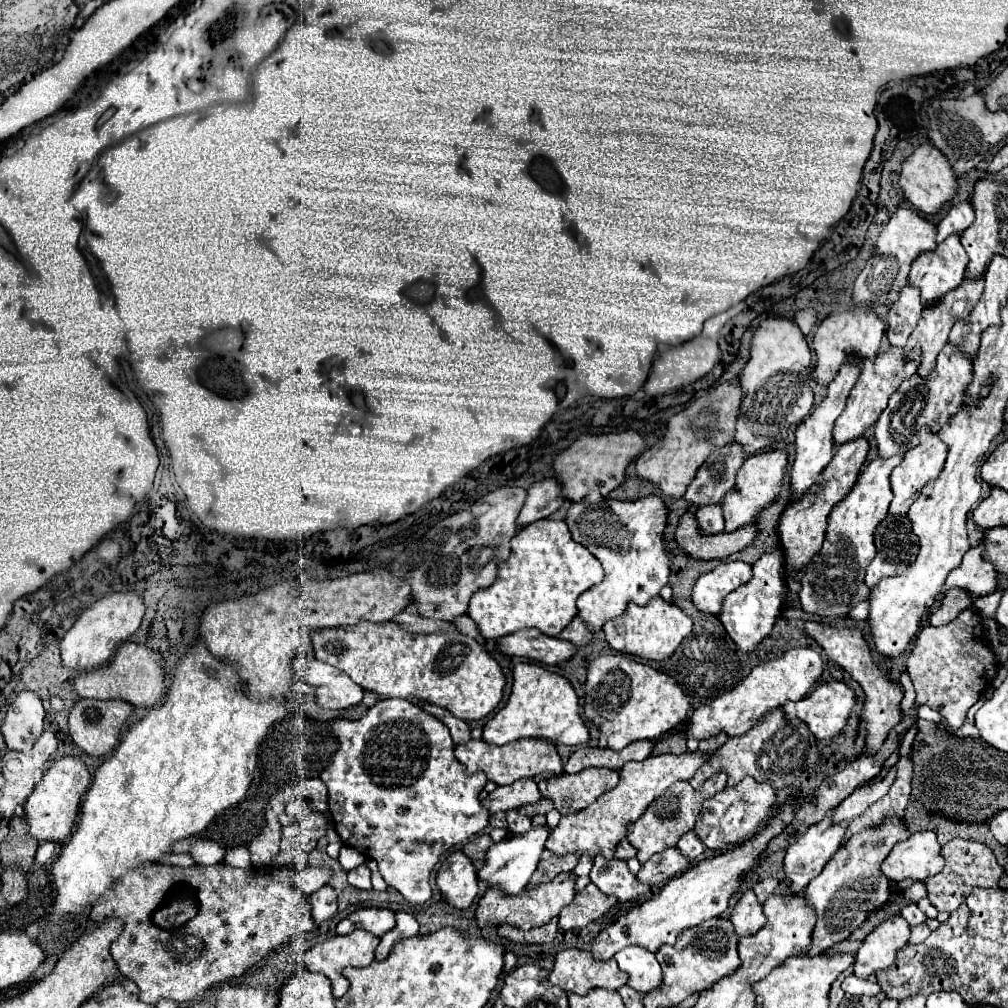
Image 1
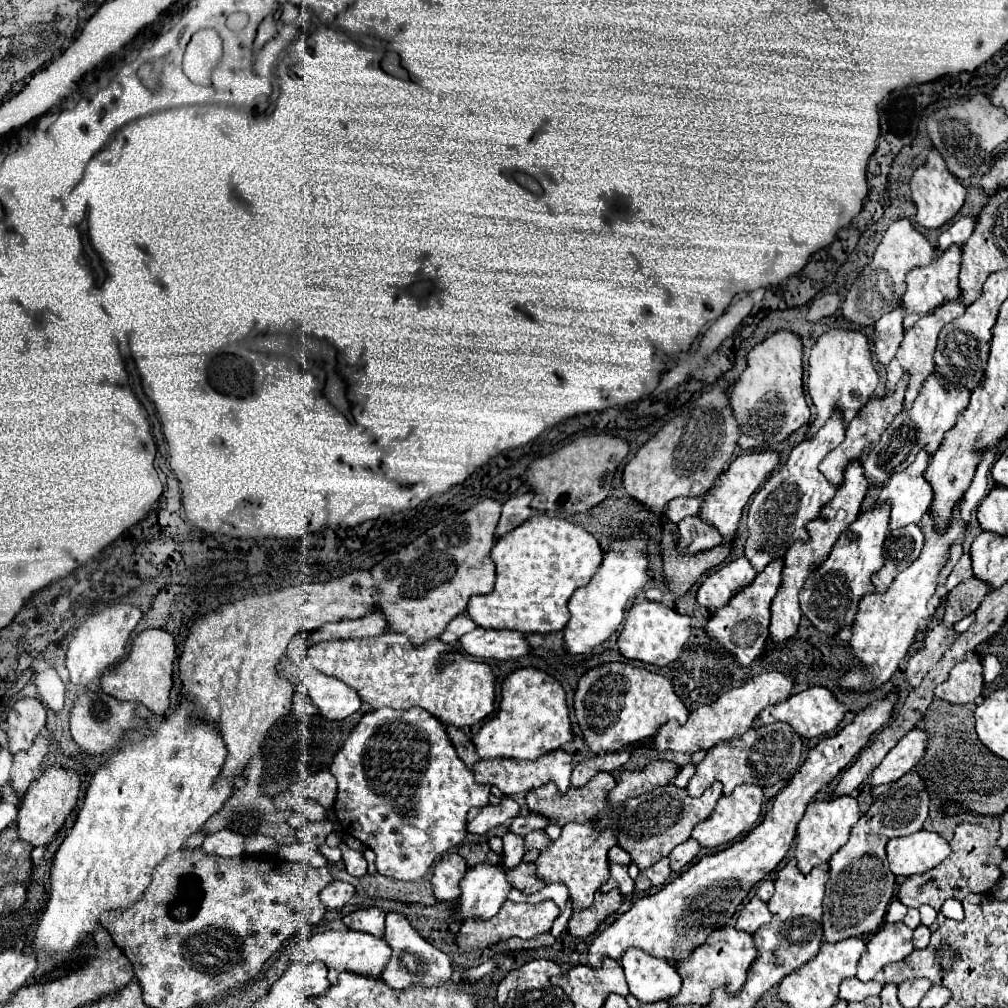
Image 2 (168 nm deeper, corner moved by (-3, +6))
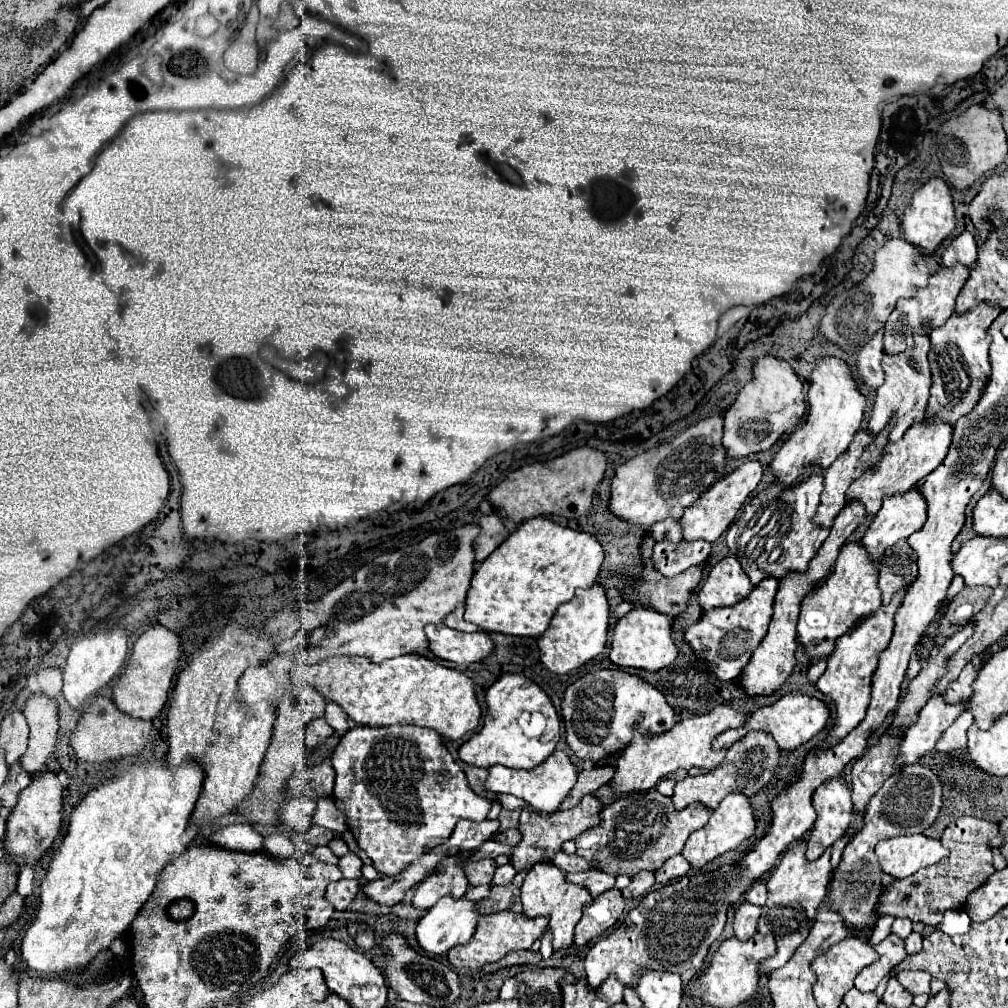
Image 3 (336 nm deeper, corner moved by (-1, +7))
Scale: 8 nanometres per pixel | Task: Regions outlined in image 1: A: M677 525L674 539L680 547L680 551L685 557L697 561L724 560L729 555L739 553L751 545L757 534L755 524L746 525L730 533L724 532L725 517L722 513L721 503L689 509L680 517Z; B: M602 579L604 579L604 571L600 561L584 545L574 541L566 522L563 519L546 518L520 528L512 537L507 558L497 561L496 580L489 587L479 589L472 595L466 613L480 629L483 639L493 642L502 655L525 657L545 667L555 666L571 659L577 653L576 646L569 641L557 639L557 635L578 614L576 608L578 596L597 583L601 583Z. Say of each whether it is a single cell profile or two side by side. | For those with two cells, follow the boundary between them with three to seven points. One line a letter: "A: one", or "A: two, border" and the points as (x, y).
A: two, border (694, 509), (693, 517), (697, 523), (697, 528), (702, 533), (711, 535), (723, 532)
B: two, border (556, 637), (544, 634), (536, 628), (526, 627), (505, 634), (492, 641)

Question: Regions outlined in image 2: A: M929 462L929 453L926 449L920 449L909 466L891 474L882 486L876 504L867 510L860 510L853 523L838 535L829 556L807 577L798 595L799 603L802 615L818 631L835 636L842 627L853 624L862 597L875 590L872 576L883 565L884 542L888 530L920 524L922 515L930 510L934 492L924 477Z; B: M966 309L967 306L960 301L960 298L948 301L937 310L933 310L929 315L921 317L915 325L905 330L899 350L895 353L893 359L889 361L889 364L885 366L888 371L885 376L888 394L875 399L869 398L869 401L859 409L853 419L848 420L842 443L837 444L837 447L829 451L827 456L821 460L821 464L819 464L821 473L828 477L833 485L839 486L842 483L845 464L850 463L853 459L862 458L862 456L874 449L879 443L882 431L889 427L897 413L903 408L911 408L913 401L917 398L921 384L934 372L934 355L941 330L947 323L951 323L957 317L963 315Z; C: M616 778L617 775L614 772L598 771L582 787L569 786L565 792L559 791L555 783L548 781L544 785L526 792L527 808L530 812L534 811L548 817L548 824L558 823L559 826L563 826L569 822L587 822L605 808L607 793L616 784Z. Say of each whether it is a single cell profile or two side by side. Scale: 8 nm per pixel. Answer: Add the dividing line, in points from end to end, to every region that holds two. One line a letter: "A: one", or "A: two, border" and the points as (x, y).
A: two, border (876, 504), (882, 501), (889, 503), (888, 527), (890, 529)
B: two, border (888, 394), (906, 372), (909, 378), (903, 392), (904, 407)
C: one

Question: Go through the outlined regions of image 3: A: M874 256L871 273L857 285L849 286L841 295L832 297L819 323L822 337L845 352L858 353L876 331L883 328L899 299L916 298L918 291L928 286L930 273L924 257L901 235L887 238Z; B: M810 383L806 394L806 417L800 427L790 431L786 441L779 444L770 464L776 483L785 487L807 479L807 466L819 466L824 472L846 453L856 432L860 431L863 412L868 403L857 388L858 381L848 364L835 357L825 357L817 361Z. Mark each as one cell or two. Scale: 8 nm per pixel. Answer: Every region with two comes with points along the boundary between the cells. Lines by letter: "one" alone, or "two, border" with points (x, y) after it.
A: one
B: one

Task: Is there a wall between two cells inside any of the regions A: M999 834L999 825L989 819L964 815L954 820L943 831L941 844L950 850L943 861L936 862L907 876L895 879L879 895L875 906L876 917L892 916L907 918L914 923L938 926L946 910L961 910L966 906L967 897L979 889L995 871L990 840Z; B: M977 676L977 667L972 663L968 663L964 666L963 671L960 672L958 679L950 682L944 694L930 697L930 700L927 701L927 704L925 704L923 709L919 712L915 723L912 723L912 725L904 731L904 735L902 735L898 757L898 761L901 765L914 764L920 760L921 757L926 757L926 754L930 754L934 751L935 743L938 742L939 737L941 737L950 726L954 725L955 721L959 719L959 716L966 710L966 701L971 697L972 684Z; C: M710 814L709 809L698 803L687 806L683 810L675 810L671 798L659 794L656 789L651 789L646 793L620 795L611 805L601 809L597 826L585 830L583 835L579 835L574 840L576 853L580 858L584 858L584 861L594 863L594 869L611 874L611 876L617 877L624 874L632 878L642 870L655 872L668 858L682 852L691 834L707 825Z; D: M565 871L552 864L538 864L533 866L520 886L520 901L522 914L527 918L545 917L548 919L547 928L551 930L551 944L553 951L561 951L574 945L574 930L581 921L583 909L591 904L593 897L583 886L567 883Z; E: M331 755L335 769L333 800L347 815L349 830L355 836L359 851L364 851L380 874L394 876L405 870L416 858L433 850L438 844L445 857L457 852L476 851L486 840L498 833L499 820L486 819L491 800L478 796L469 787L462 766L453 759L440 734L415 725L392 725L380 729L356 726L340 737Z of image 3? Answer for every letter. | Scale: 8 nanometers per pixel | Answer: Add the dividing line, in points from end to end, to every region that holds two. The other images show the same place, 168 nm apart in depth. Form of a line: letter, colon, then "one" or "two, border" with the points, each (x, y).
A: one
B: two, border (941, 696), (950, 702), (965, 701)
C: one
D: one
E: two, border (485, 819), (480, 821), (462, 819), (453, 828), (445, 841)

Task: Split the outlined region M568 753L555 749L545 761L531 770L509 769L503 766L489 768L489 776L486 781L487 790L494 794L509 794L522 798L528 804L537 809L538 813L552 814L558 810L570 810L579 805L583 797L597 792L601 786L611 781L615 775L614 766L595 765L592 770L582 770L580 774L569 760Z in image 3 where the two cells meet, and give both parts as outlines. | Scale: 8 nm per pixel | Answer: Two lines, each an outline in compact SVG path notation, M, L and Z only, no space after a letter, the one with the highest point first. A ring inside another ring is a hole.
M555 749L545 761L531 770L509 769L503 766L492 766L489 768L489 776L486 781L487 790L494 794L509 794L522 798L528 804L537 809L538 813L552 814L558 811L564 798L570 794L577 782L578 772L569 760L568 753Z
M595 765L592 770L582 770L578 774L577 782L573 786L570 794L564 798L562 804L560 804L558 810L570 810L579 805L583 797L587 797L589 794L597 792L601 786L611 781L611 778L615 775L614 766L599 766Z

